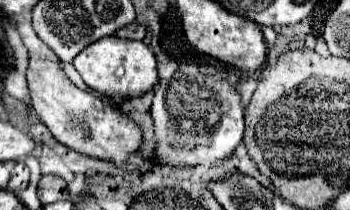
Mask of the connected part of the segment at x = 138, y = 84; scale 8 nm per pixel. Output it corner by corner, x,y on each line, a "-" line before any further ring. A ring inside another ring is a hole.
103,37
95,43
91,43
87,49
83,49
73,61
77,73
83,77
83,81
91,87
97,89
105,95
111,95
117,105
131,97
139,97
145,91
149,91
157,81
157,65
155,65
155,55
143,41
131,41
131,39
121,39
121,37

